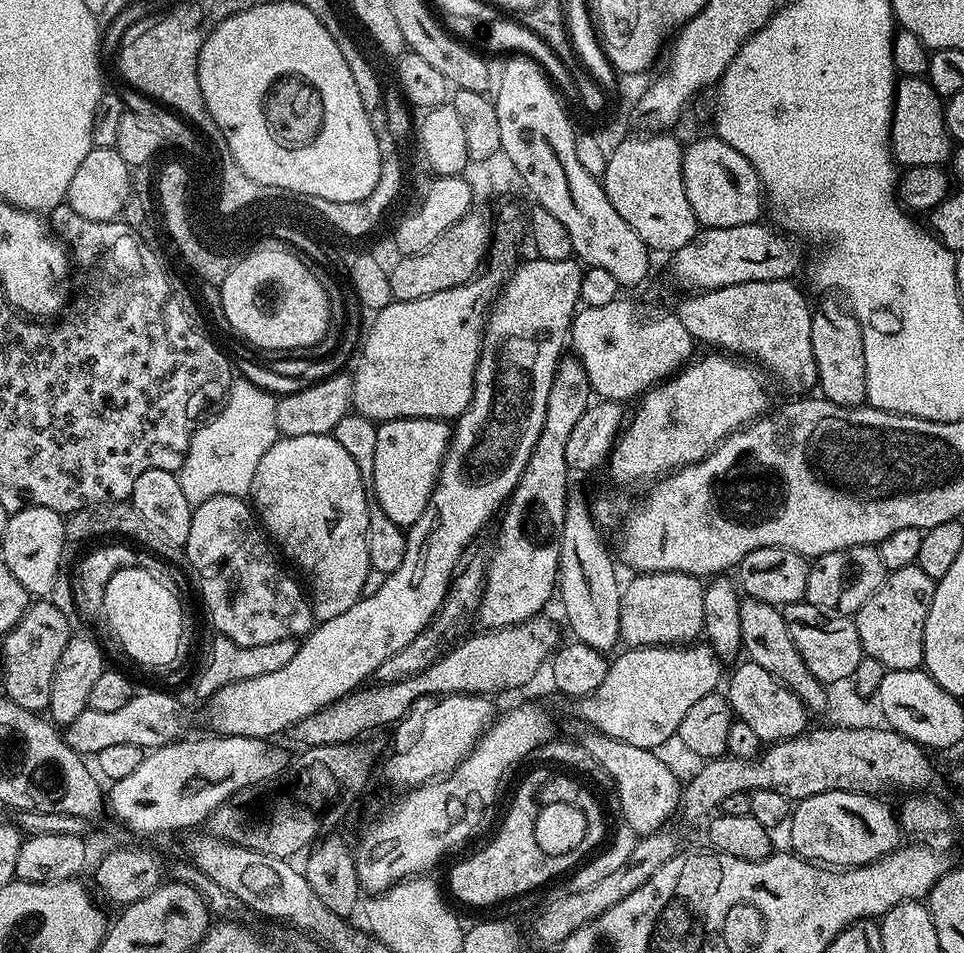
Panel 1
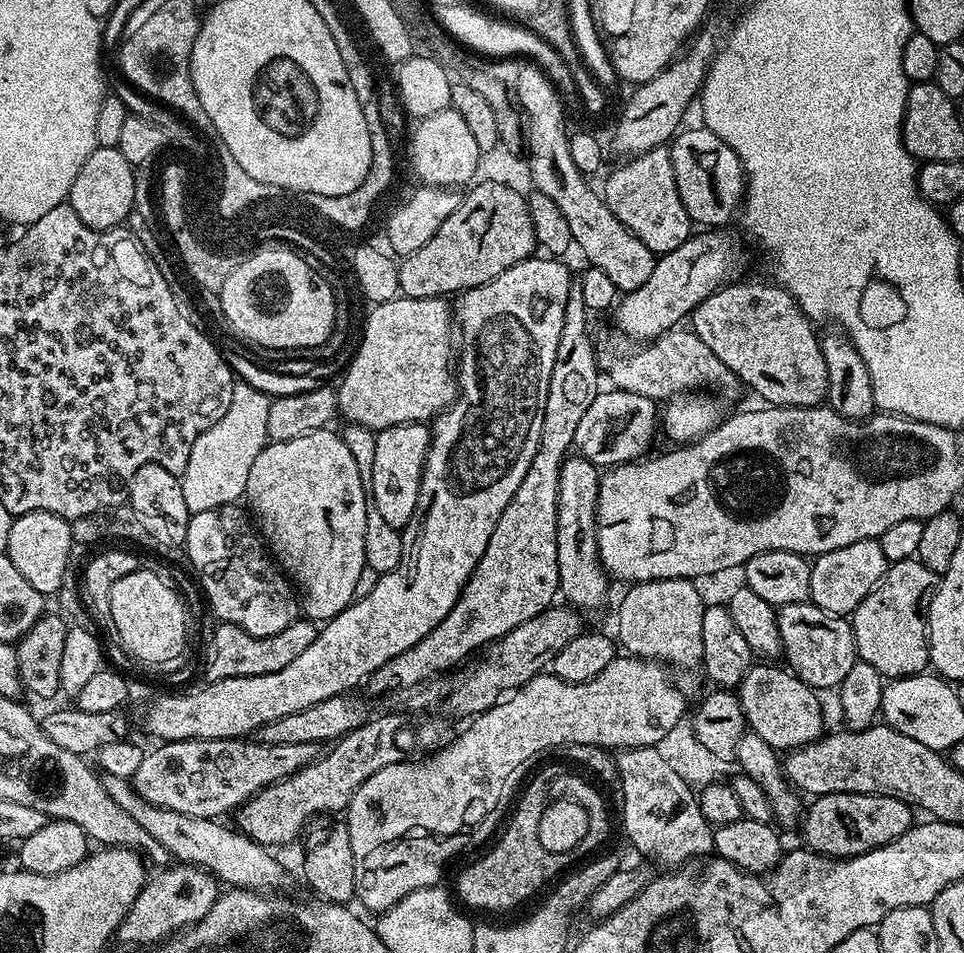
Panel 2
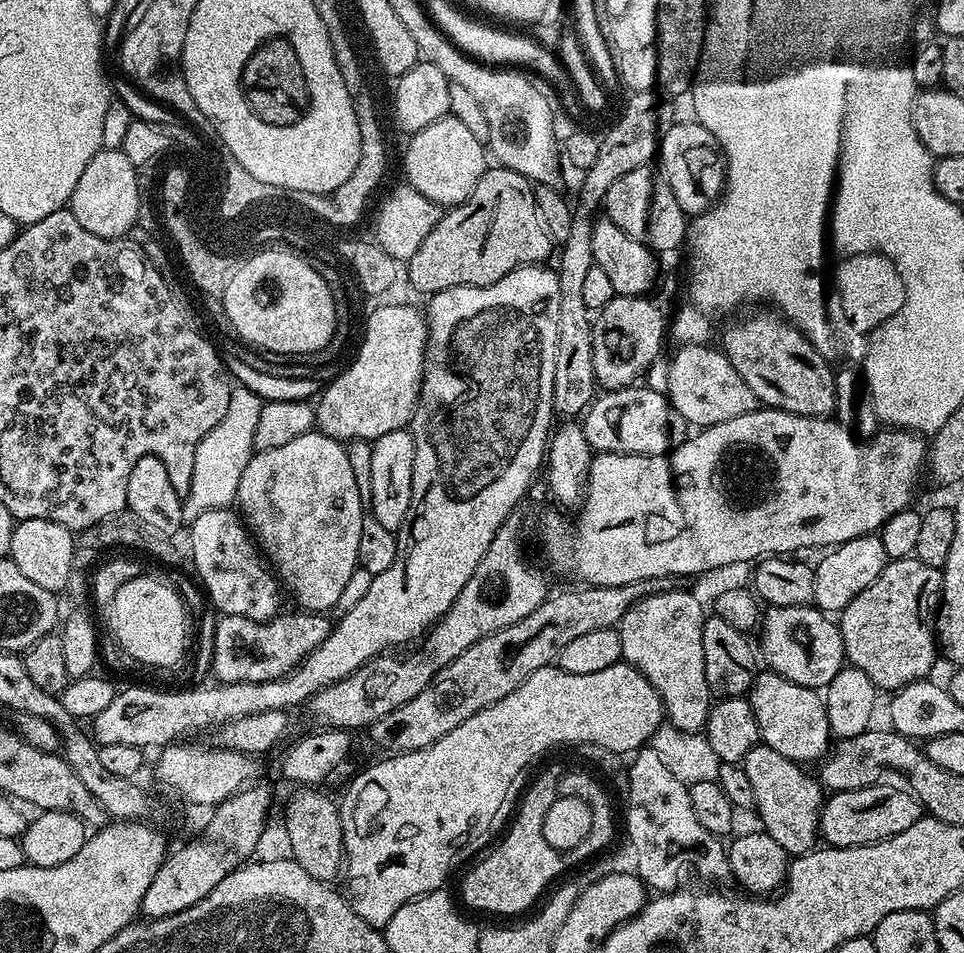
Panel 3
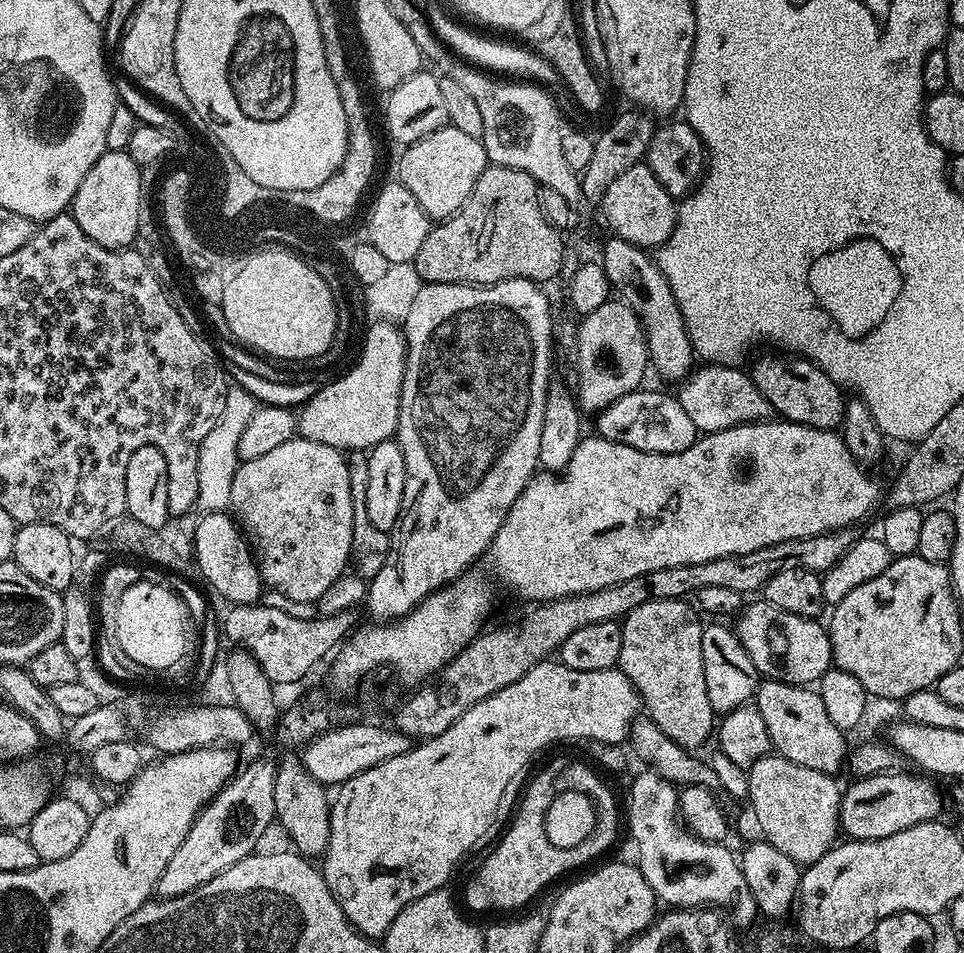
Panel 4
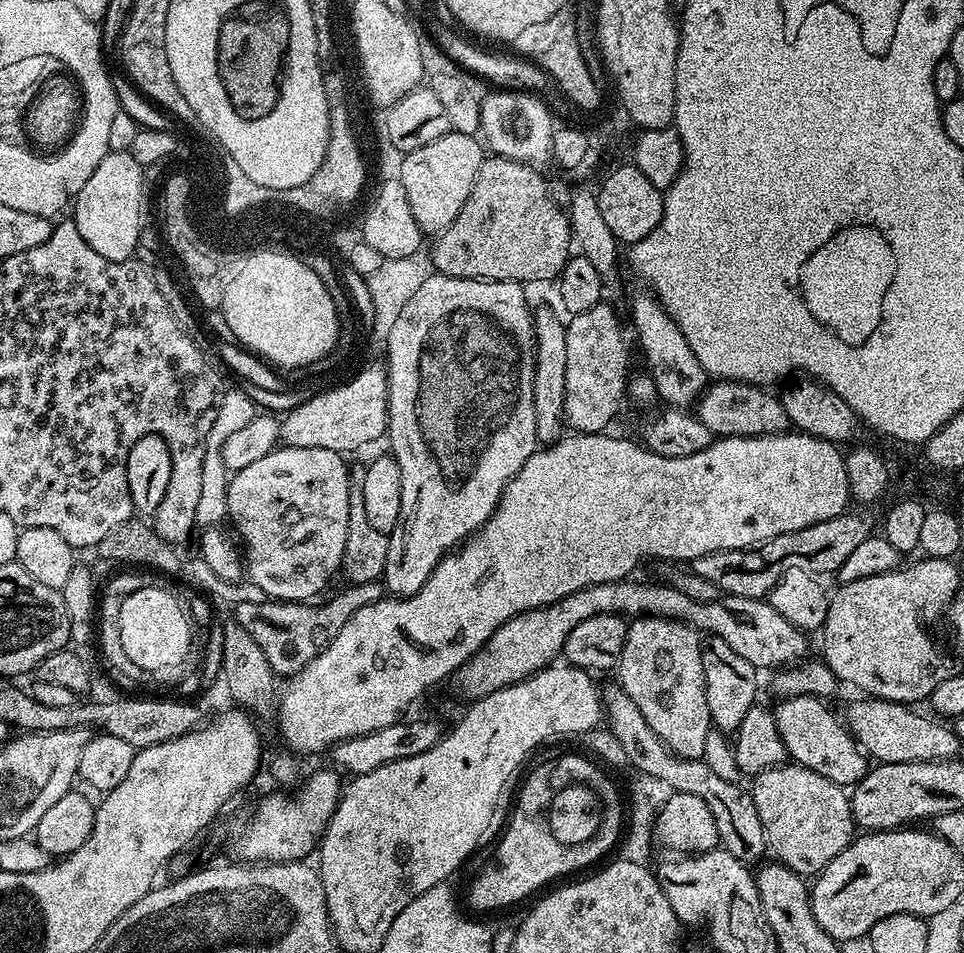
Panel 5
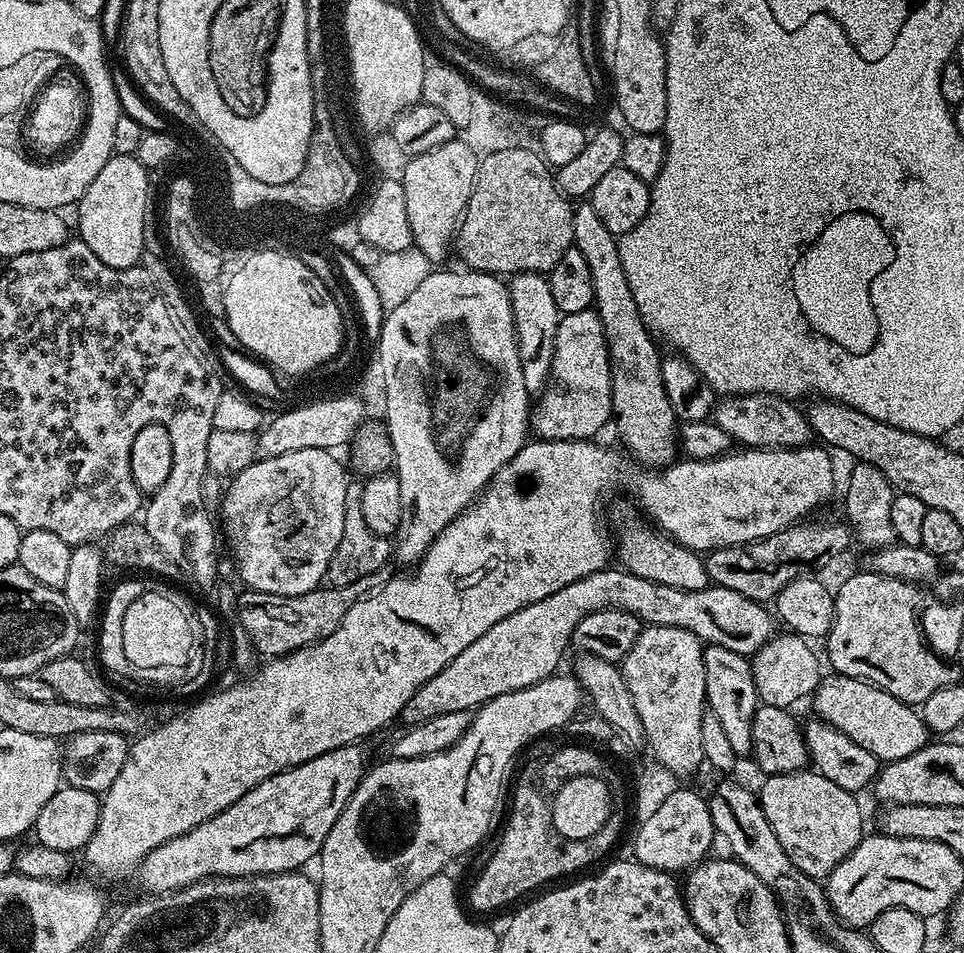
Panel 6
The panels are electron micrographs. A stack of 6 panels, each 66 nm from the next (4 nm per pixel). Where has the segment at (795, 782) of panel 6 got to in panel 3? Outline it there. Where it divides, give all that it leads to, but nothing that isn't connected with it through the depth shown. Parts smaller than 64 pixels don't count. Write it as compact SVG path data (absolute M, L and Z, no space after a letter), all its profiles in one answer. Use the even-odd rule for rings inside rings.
M762 742L745 754L742 767L746 778L750 778L754 812L764 823L761 824L763 831L768 832L770 838L774 838L774 842L789 854L813 851L820 830L820 811L826 799L819 779L813 773L811 776L797 761L786 758L786 754L778 754L778 750L770 750L770 746Z

